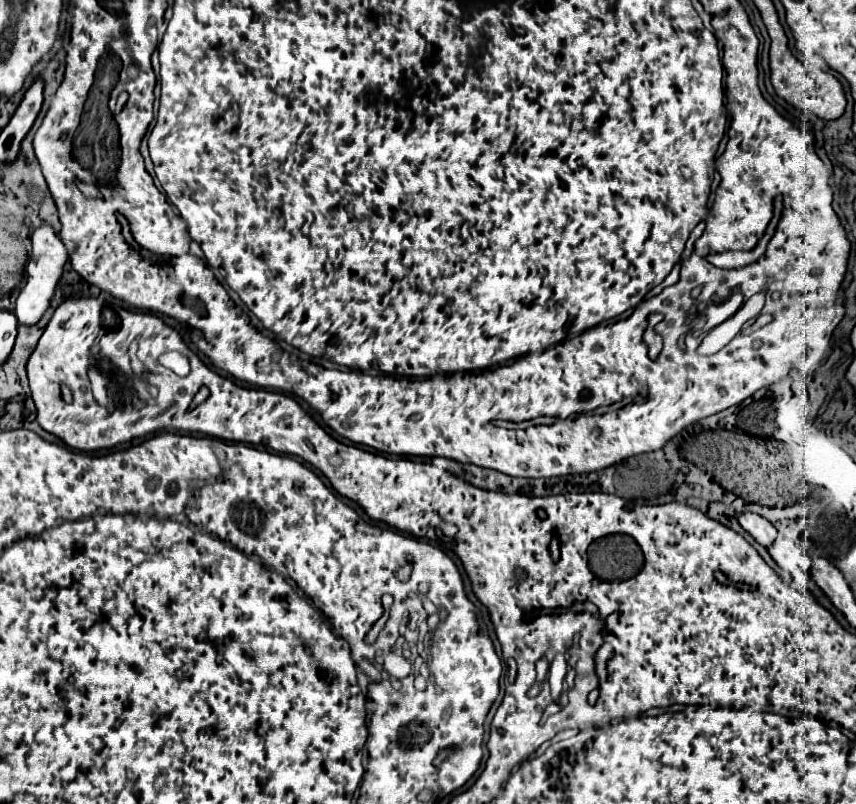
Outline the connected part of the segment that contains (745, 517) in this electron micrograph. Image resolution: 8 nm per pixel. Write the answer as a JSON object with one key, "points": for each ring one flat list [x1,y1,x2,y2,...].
{"points":[[745,512,745,514,739,514,737,520,739,520,741,528,745,532,749,532,755,538,755,542,759,542,761,546,767,546,767,544,773,544,775,542,777,530,763,516,753,514,753,512]]}

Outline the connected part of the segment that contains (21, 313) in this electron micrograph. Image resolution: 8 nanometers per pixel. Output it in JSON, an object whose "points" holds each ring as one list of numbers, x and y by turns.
{"points":[[51,226,35,228,35,232,31,234,31,246,33,248,31,248,29,260,25,264,25,280,23,280,23,286,15,300,15,314,21,324,35,324,45,314,45,310,49,308,49,302,53,298,55,286,61,278,63,264,67,262,67,250]]}

